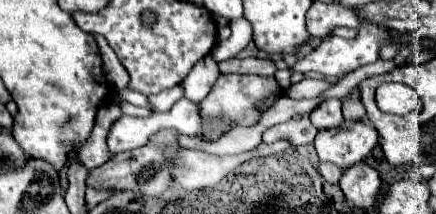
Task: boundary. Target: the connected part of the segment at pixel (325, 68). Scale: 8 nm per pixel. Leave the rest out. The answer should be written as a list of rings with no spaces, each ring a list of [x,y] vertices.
[[[363,25],[357,33],[355,39],[343,39],[343,37],[335,37],[335,35],[329,35],[323,39],[323,43],[319,47],[315,47],[307,57],[299,59],[293,67],[293,71],[299,71],[299,73],[321,73],[325,77],[343,77],[351,71],[355,71],[357,67],[361,65],[367,65],[367,63],[375,63],[379,59],[379,45],[389,41],[389,31],[385,31],[383,27],[375,27],[375,25]]]

